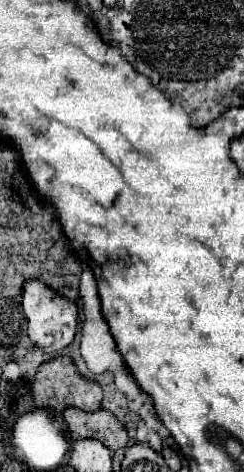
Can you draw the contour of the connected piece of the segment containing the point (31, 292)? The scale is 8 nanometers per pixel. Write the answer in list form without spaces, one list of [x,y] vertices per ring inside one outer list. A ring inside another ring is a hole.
[[[38,281],[24,283],[24,287],[22,287],[22,311],[28,319],[28,339],[44,353],[54,355],[74,341],[76,319],[78,319],[76,303],[58,295],[56,291],[52,291],[44,283],[38,283]]]

